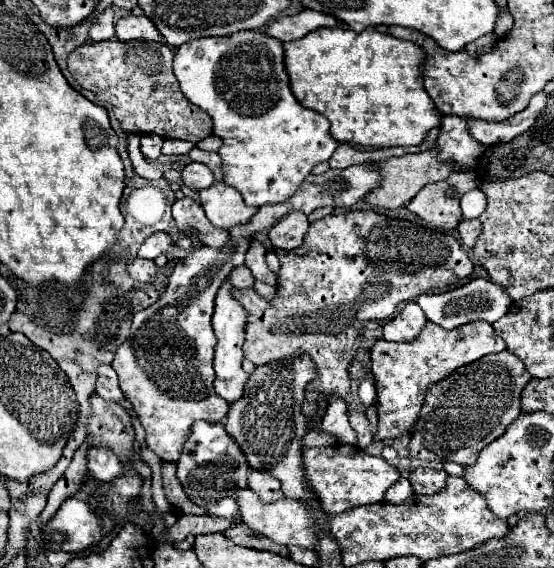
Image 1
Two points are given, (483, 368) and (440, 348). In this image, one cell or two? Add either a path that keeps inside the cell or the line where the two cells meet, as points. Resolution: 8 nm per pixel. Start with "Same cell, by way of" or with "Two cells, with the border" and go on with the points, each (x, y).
Two cells, with the border (414, 424), (418, 420), (428, 387), (441, 381), (445, 376), (453, 374), (457, 368), (478, 361), (478, 359), (486, 355), (501, 353), (506, 350)

